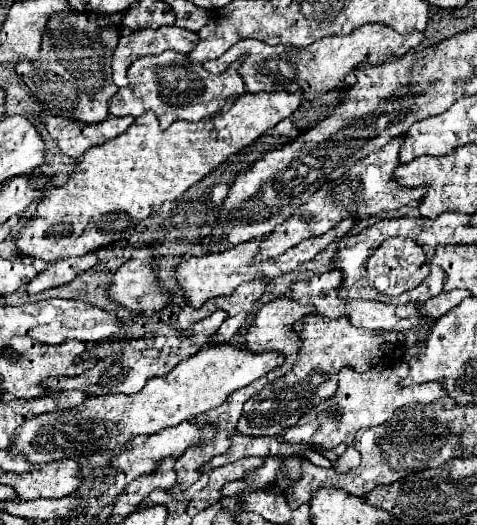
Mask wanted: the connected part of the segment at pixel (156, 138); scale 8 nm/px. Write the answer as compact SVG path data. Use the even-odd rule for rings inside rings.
M286 91L244 93L228 99L228 103L208 119L198 123L174 121L168 129L160 129L152 111L136 117L126 133L100 147L88 149L66 185L50 187L46 191L38 203L36 223L26 223L18 235L18 251L58 261L82 257L88 251L116 243L122 237L130 237L136 225L150 217L164 201L178 199L188 187L212 173L220 163L254 143L278 121L290 117L300 99L300 93ZM112 219L118 221L116 225L124 227L120 229L112 225Z

